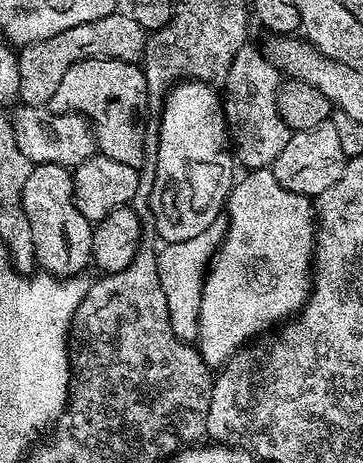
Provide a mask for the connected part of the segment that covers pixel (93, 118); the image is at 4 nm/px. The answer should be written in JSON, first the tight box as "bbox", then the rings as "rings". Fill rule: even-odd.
{"bbox":[46,60,150,149],"rings":[[[83,60],[62,78],[58,90],[54,90],[54,98],[46,107],[51,112],[73,112],[84,117],[92,125],[92,133],[96,135],[96,146],[99,149],[108,142],[108,106],[110,104],[150,104],[148,87],[143,67],[139,63],[127,64],[121,60]]]}

